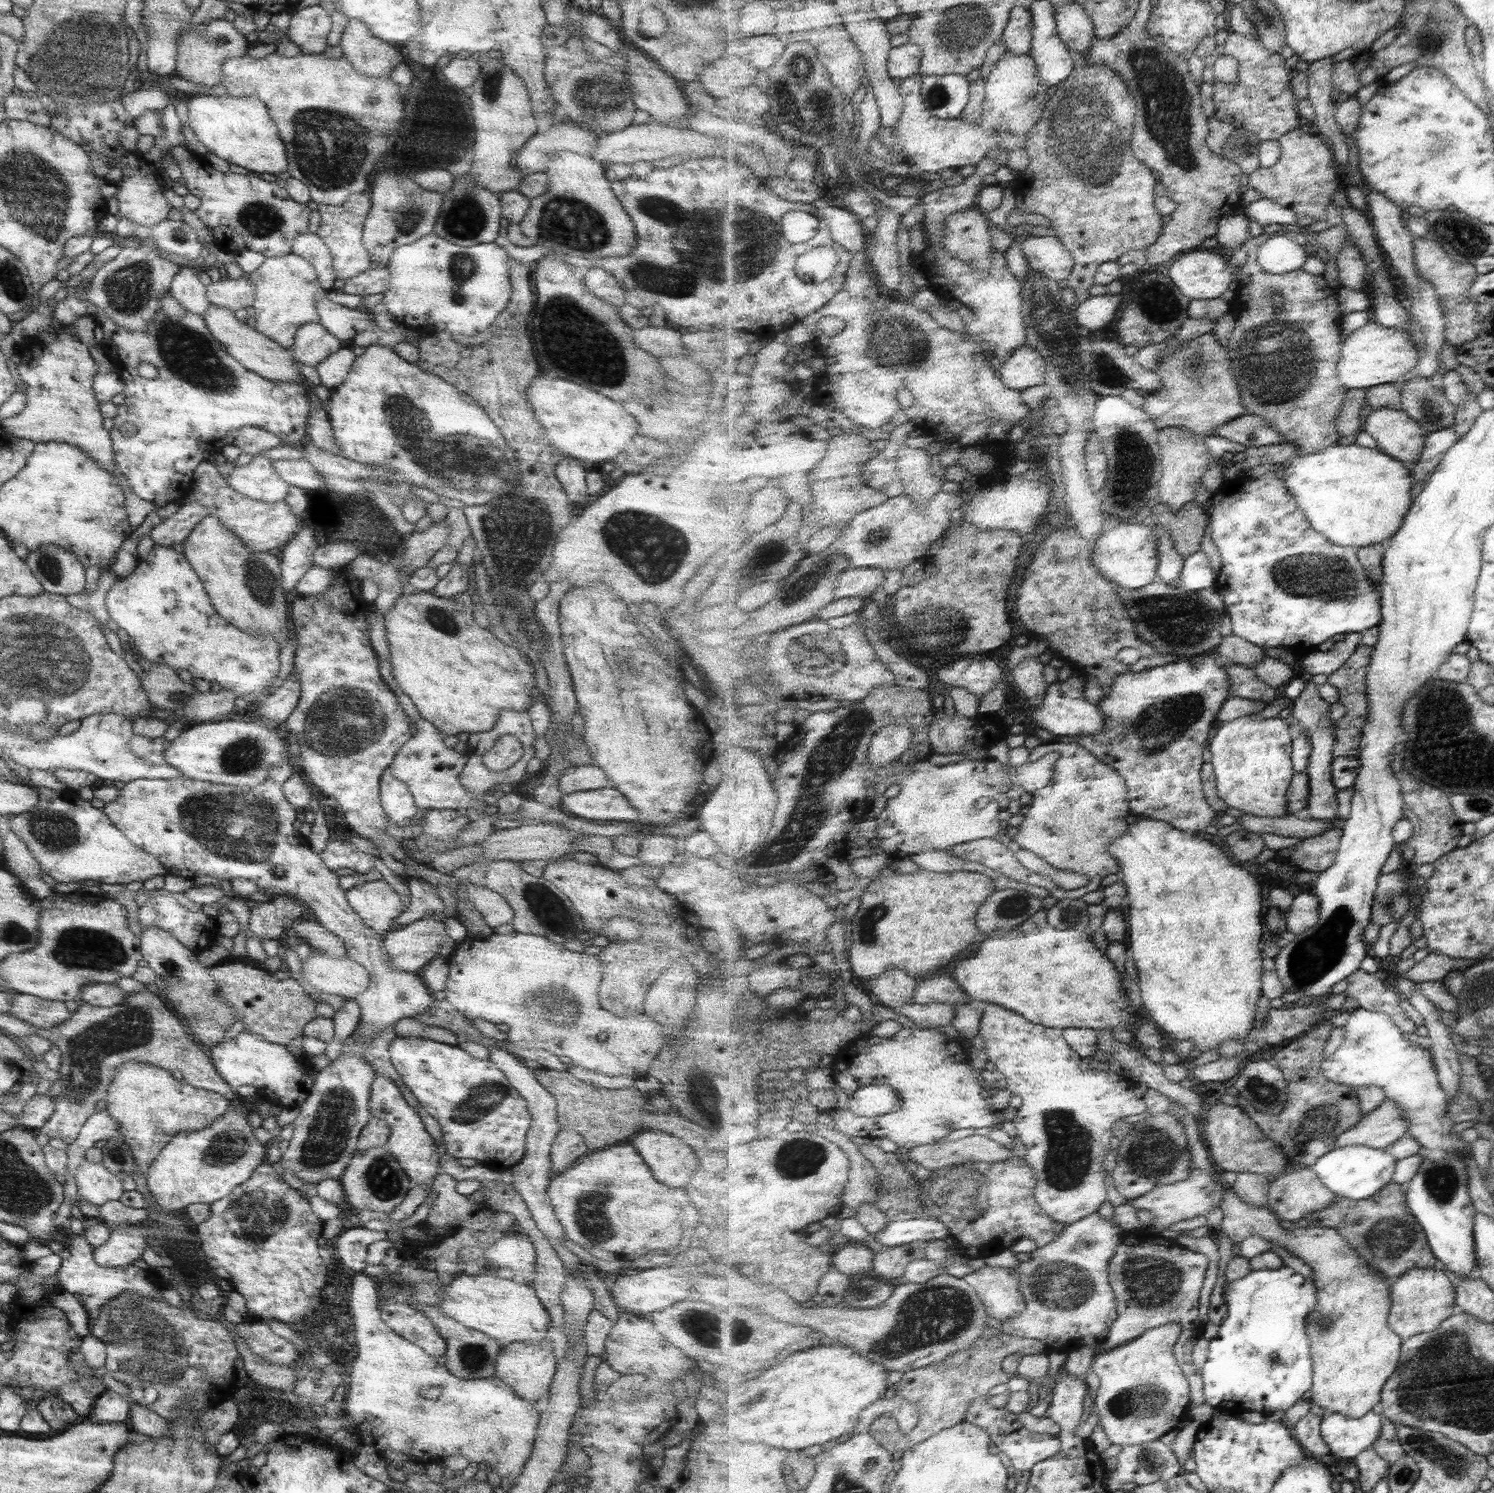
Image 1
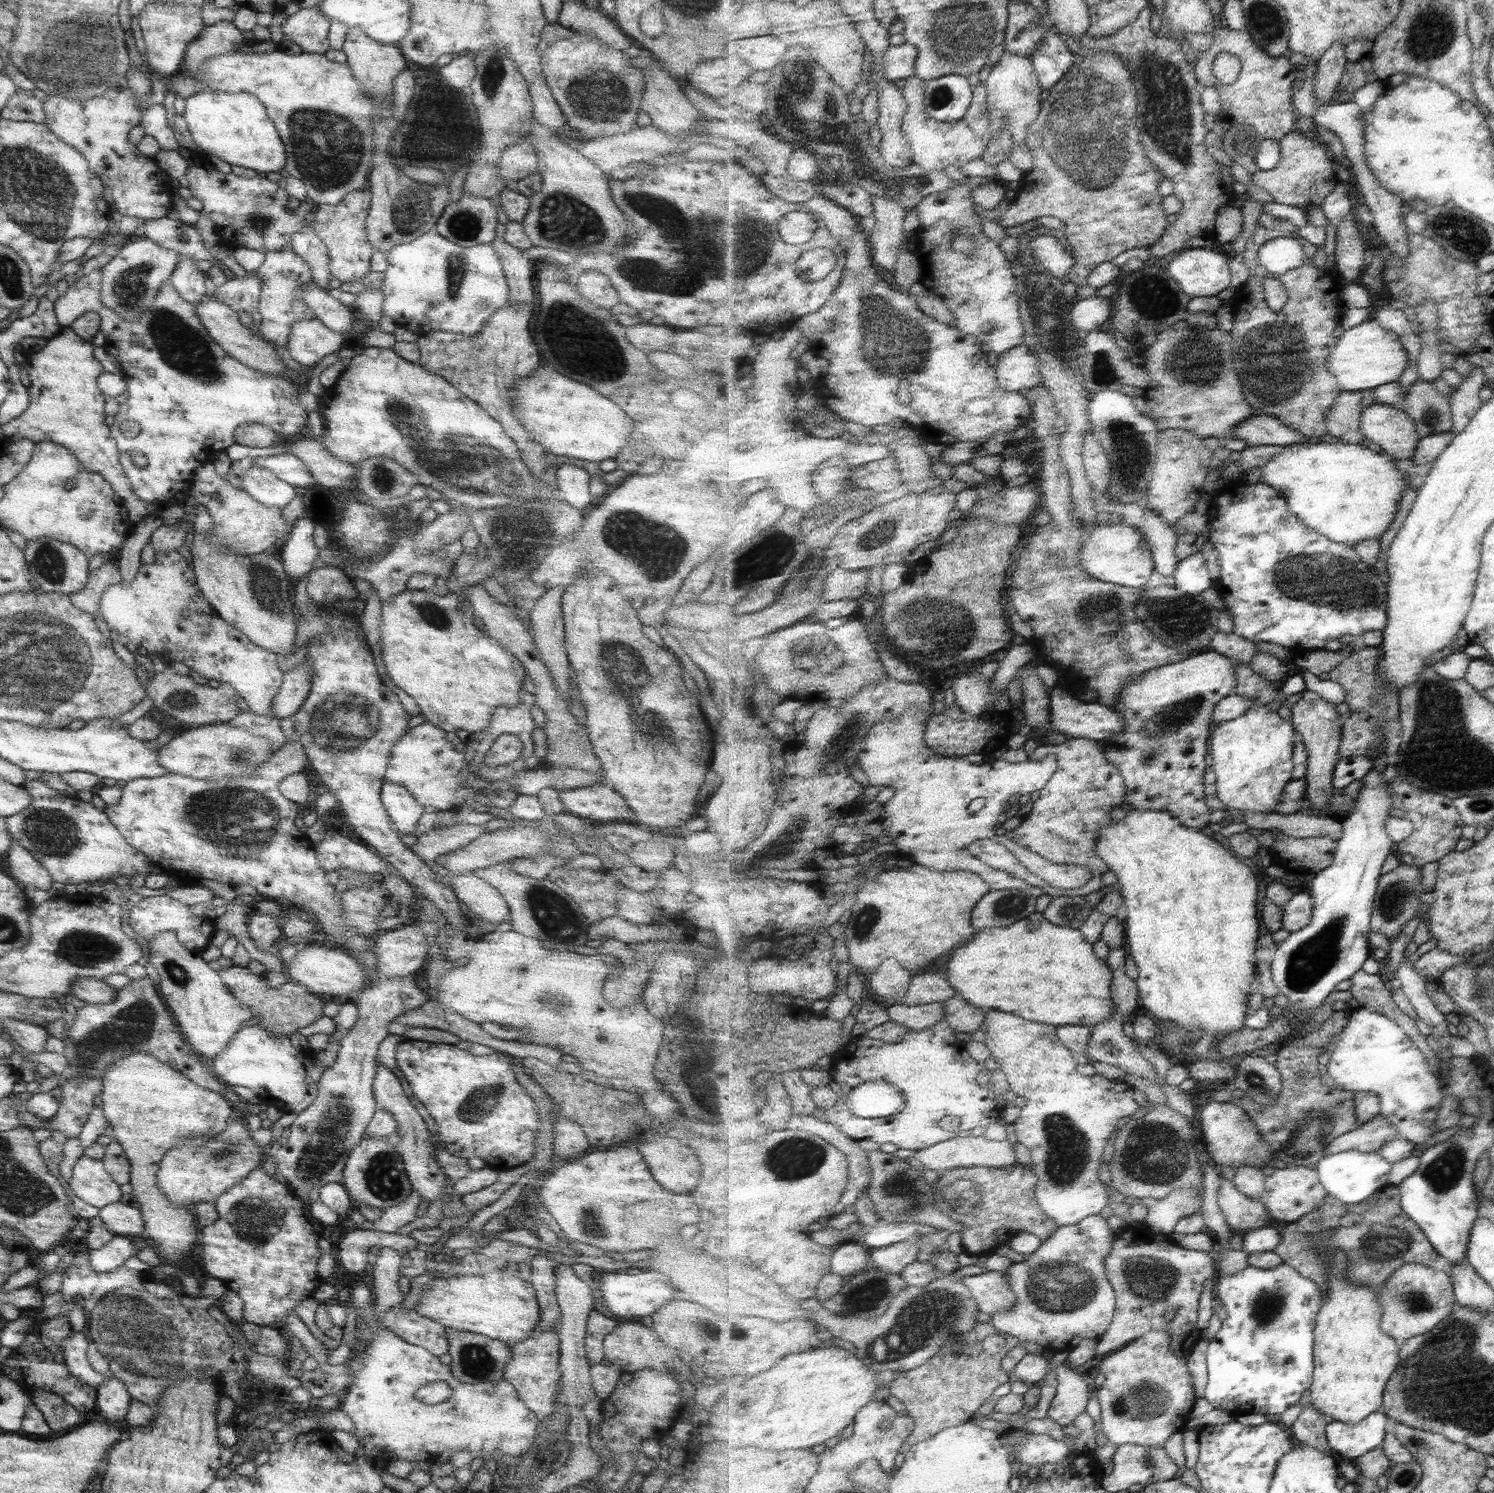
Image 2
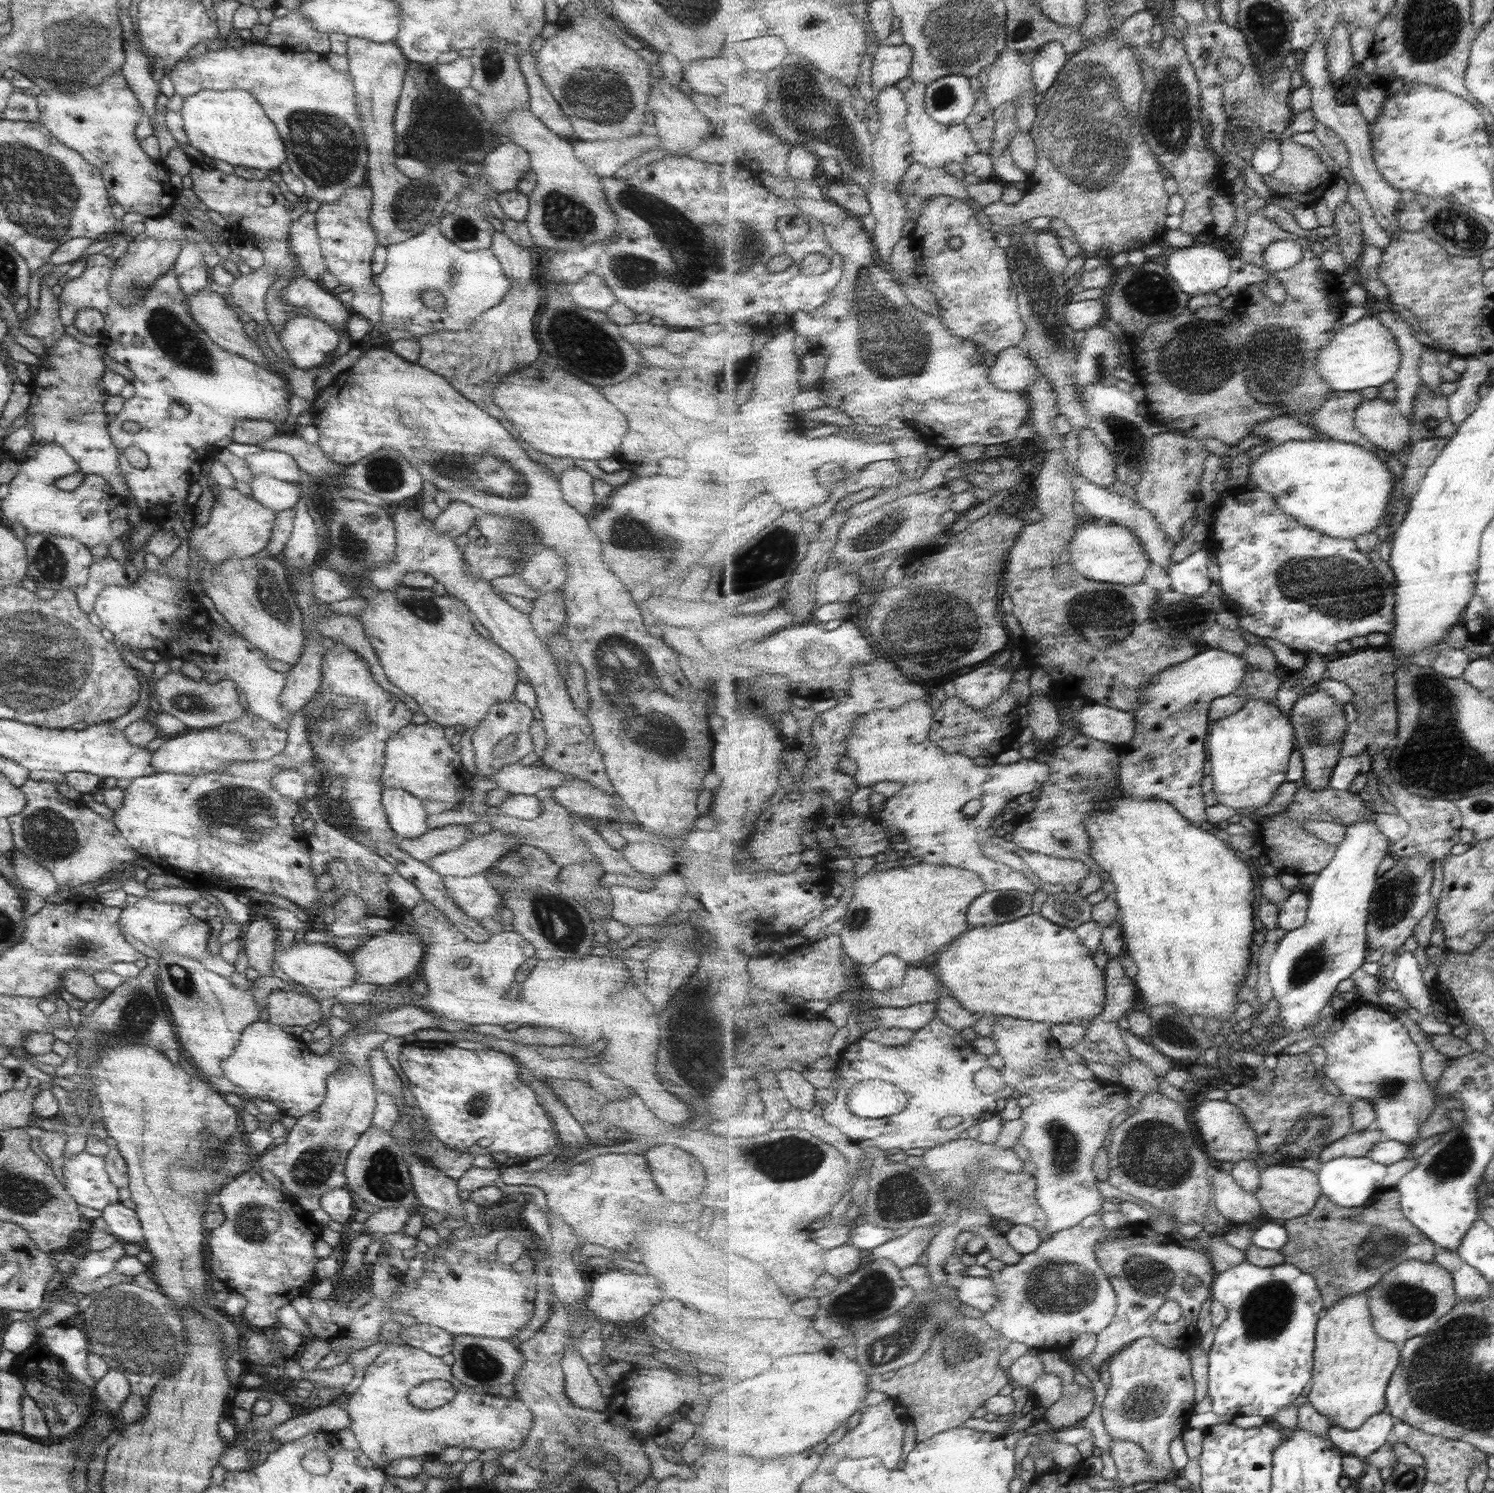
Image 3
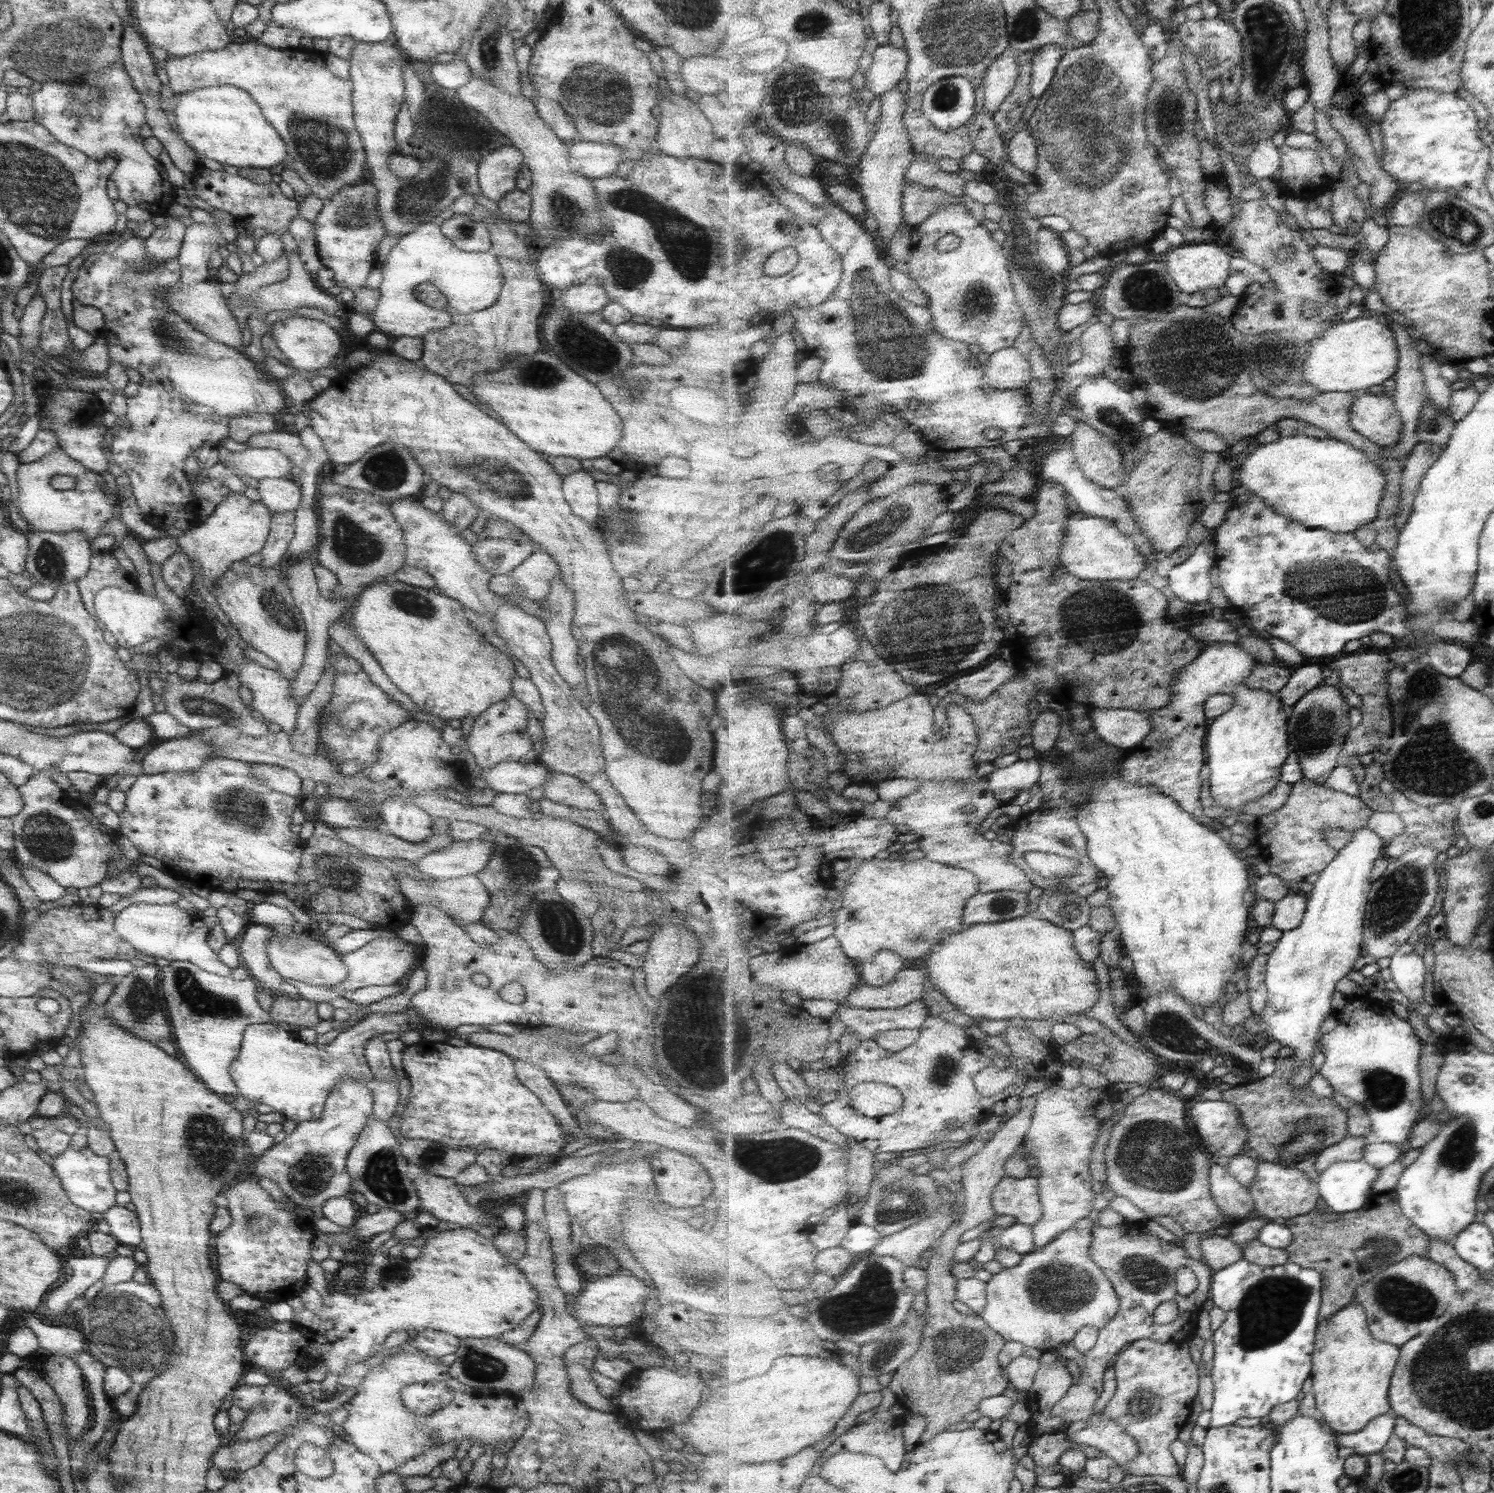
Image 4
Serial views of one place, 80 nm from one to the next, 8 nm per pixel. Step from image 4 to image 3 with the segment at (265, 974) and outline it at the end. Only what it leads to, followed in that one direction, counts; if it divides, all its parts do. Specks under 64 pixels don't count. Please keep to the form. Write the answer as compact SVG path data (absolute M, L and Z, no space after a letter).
M252 917L244 926L241 937L241 948L245 950L248 966L259 973L259 976L271 976L270 962L273 960L276 950L276 928L267 919Z

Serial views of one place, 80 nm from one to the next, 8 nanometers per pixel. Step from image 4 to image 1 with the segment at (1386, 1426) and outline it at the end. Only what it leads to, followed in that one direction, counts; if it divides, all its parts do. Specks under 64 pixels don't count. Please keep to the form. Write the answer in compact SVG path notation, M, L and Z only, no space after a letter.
M1373 1411L1363 1418L1329 1412L1324 1414L1321 1432L1333 1455L1354 1459L1377 1440L1383 1419Z

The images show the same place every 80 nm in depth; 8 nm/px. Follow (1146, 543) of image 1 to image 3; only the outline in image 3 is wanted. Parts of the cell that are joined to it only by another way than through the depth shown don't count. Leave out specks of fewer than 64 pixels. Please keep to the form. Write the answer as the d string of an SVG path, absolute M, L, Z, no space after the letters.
M1086 517L1078 526L1077 534L1070 544L1073 564L1077 566L1077 572L1091 580L1127 586L1139 584L1143 582L1143 576L1151 564L1150 558L1143 552L1144 546L1139 544L1140 539L1127 527Z

